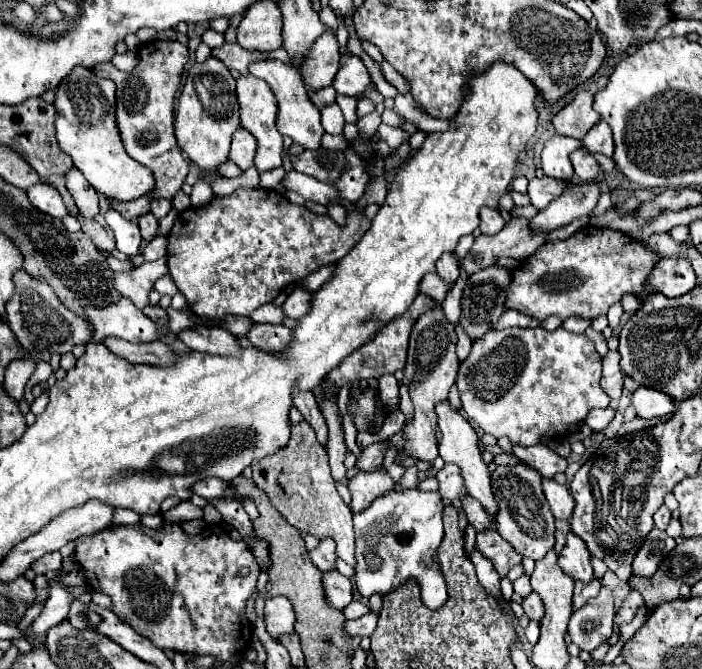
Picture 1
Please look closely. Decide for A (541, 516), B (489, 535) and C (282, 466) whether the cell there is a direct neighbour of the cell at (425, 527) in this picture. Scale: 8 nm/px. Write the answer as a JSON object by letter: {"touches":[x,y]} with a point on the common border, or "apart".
{"A":"apart","B":"apart","C":{"touches":[354,540]}}

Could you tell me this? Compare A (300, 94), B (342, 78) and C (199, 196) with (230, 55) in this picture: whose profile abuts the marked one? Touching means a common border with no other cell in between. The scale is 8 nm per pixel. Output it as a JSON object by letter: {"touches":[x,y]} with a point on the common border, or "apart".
{"A":{"touches":[263,60]},"B":"apart","C":"apart"}

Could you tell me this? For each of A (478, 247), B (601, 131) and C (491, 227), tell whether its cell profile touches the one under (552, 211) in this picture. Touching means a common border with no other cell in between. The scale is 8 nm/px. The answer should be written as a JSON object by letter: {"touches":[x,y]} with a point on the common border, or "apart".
{"A":{"touches":[532,231]},"B":"apart","C":"apart"}

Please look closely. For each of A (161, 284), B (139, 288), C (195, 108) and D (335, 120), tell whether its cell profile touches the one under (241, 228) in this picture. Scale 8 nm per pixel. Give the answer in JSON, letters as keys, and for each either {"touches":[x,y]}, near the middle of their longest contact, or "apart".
{"A":{"touches":[173,281]},"B":{"touches":[167,265]},"C":"apart","D":"apart"}

